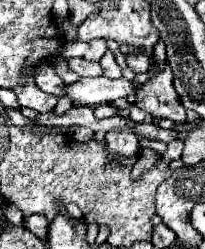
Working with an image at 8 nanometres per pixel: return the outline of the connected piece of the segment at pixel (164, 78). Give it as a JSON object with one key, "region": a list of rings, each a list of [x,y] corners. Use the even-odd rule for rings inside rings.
{"region":[[[169,64],[163,72],[159,72],[153,80],[145,82],[137,90],[135,104],[157,118],[169,118],[177,124],[185,124],[185,108],[181,106],[177,92],[173,90],[173,74],[169,70]]]}

